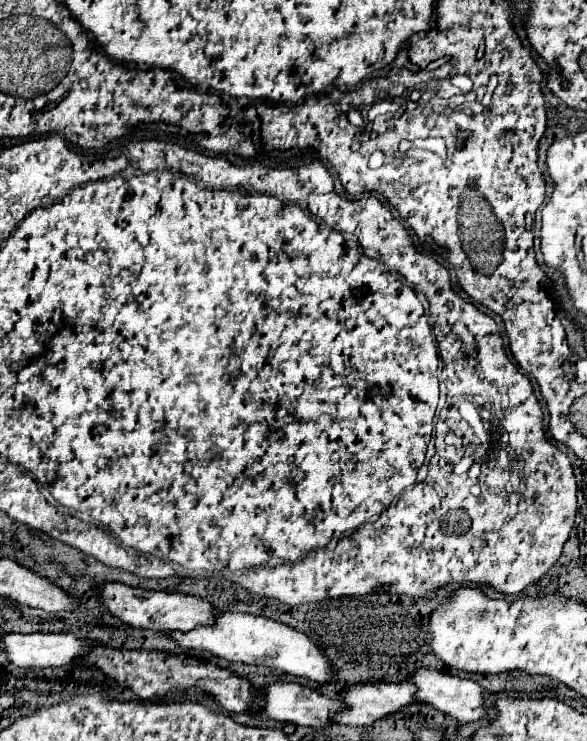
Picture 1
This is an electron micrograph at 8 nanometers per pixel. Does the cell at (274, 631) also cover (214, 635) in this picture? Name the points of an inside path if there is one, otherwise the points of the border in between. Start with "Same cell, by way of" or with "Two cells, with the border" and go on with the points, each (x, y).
Same cell, by way of (244, 630)

